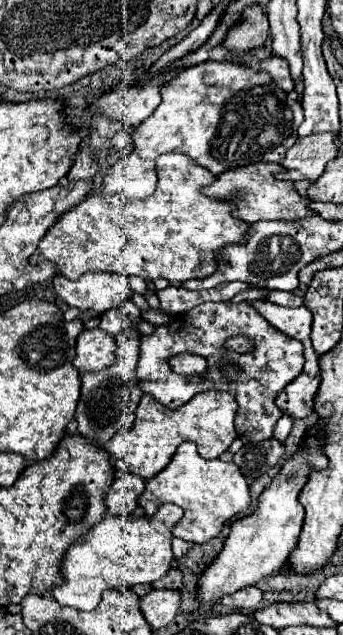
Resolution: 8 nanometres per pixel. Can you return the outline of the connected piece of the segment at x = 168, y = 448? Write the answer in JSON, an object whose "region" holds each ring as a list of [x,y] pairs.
{"region":[[[213,390],[201,392],[195,398],[191,398],[185,406],[179,406],[175,410],[165,408],[153,396],[143,394],[135,410],[133,426],[129,430],[119,432],[107,444],[105,450],[113,454],[117,460],[123,460],[133,474],[141,478],[153,478],[171,462],[177,446],[183,440],[195,442],[197,452],[203,458],[219,458],[237,438],[235,424],[233,424],[235,414],[237,414],[237,402],[229,392],[213,392]]]}

